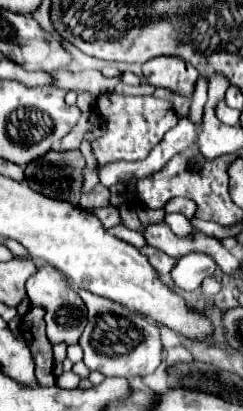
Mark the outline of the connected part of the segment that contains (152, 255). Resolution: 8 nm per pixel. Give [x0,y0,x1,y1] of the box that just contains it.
[146,246,176,276]

